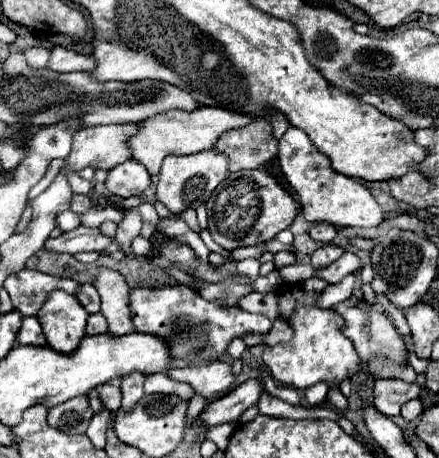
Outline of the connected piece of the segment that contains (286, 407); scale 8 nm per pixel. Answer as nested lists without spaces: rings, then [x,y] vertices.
[[[268,391],[260,397],[260,413],[278,417],[278,419],[330,419],[338,421],[342,414],[320,407],[294,407],[278,397],[272,397]]]

